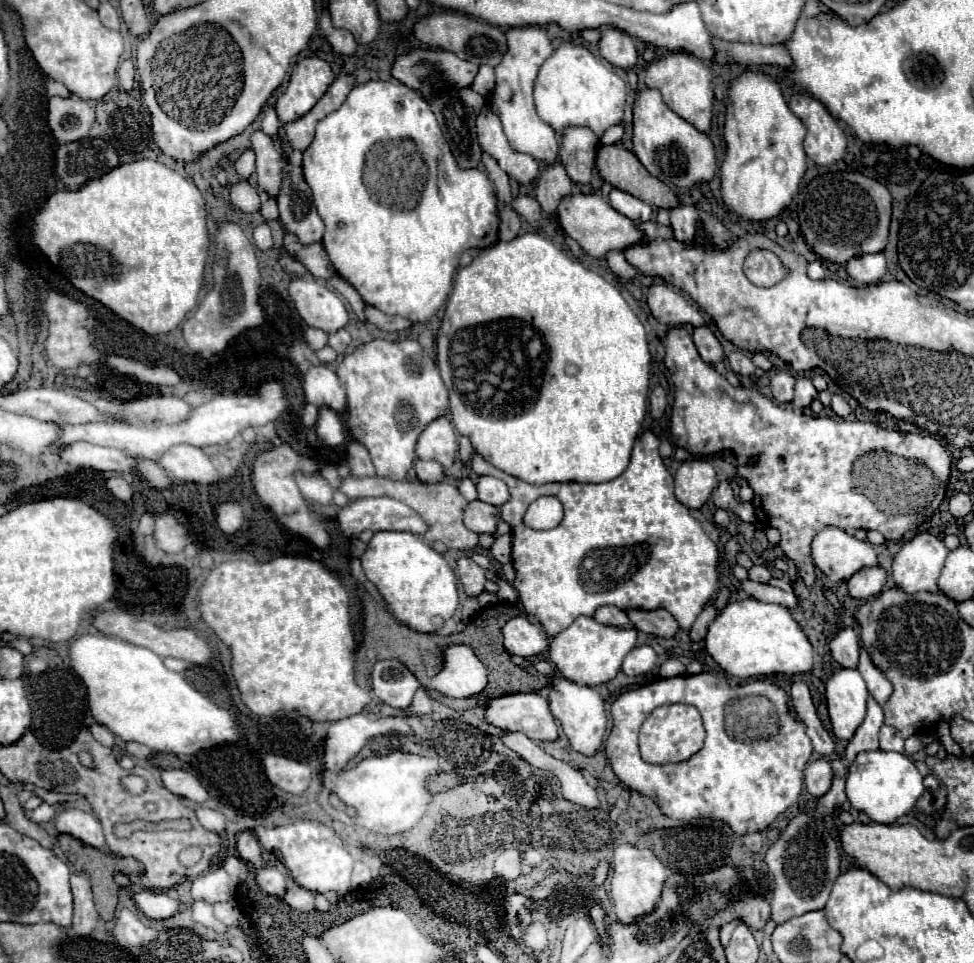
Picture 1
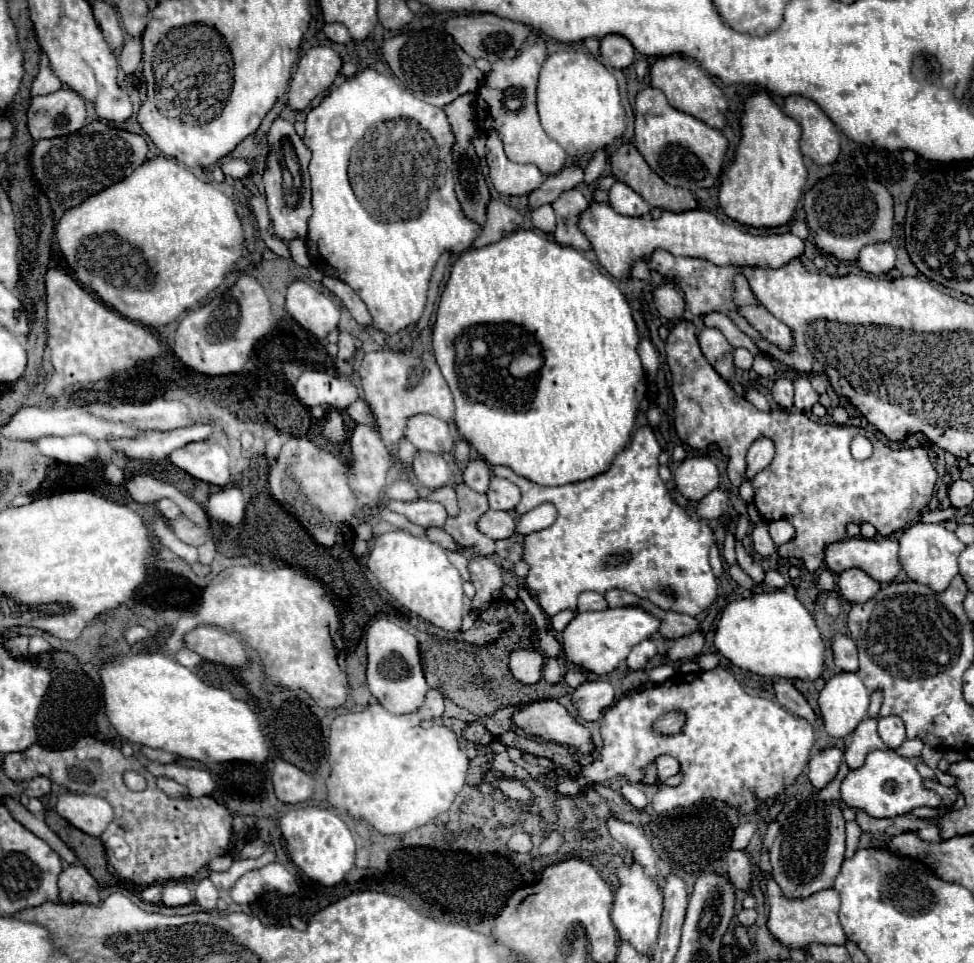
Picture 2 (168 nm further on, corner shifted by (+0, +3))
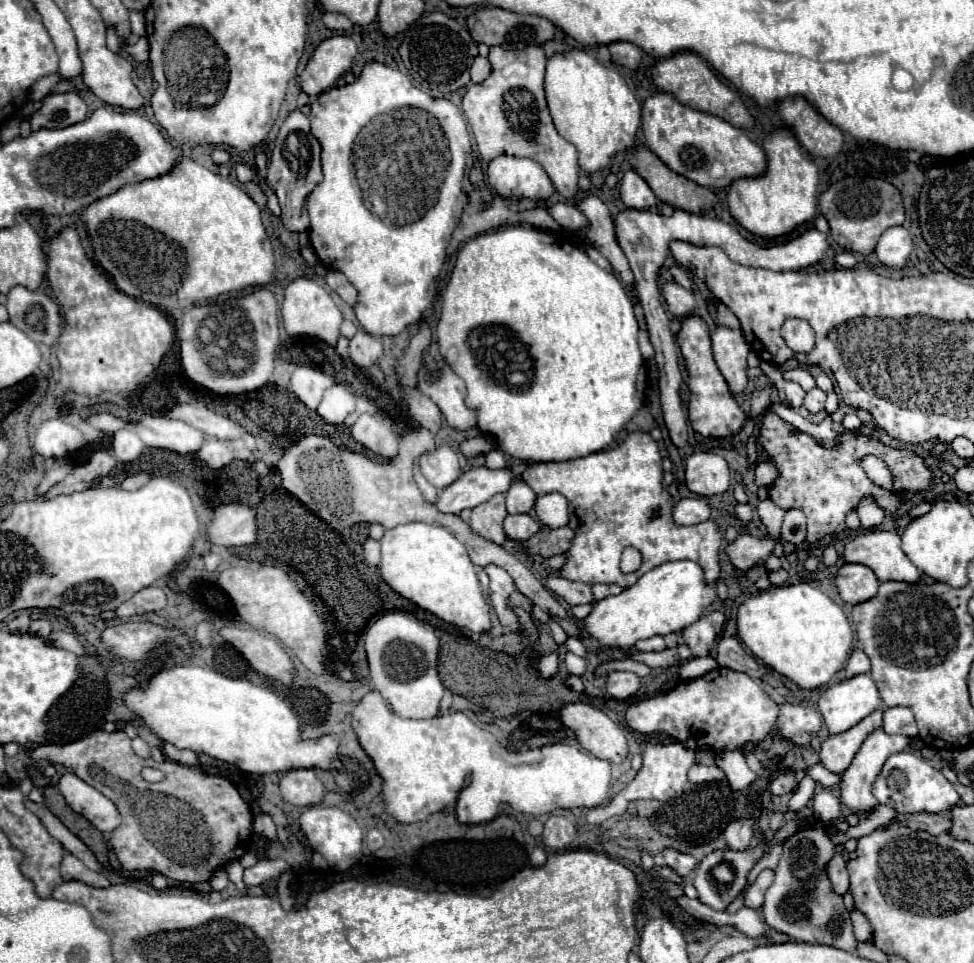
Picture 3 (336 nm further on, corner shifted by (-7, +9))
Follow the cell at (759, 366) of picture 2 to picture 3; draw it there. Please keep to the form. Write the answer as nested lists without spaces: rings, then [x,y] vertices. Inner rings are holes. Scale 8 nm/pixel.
[[[802,368],[791,369],[783,372],[783,378],[785,380],[797,382],[806,392],[816,387],[815,379],[807,370],[802,370]]]

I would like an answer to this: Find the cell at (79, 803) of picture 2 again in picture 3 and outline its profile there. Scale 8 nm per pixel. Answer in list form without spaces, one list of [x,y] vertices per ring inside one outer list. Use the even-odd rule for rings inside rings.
[[[74,773],[62,775],[58,789],[66,803],[72,807],[72,811],[84,815],[102,833],[110,833],[120,825],[122,817],[116,805],[100,791],[78,779]]]

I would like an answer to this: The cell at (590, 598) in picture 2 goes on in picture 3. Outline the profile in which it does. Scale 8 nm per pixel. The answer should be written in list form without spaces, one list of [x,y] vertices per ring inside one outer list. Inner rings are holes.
[[[558,575],[548,577],[546,585],[550,591],[554,591],[560,599],[564,599],[568,605],[582,605],[582,603],[596,603],[592,597],[592,585],[588,583],[576,583],[562,579]]]

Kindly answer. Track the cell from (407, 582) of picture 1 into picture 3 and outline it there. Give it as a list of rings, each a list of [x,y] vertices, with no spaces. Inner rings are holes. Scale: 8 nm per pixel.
[[[406,523],[388,529],[380,543],[380,575],[396,593],[446,623],[466,627],[474,633],[490,629],[490,609],[488,603],[484,603],[486,599],[476,579],[476,567],[464,545],[450,531],[428,523]]]

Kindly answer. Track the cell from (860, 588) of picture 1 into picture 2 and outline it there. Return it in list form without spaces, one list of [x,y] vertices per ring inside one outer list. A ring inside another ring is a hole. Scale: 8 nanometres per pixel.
[[[847,569],[837,581],[839,593],[851,603],[867,603],[879,591],[879,583],[861,569]]]

